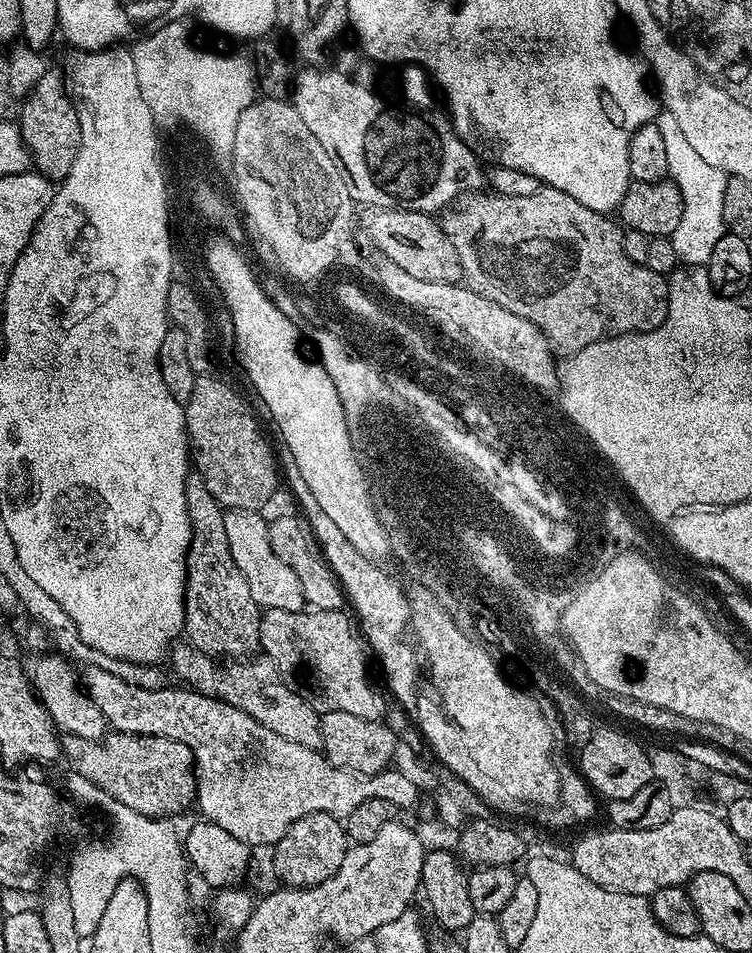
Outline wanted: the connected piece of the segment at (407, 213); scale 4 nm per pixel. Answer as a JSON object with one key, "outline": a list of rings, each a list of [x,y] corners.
{"outline":[[[397,206],[373,207],[371,210],[361,211],[359,218],[376,248],[384,253],[385,258],[394,266],[400,266],[403,272],[410,274],[410,278],[438,284],[460,284],[464,280],[464,271],[458,262],[454,242],[450,242],[444,232],[443,223],[435,215]]]}

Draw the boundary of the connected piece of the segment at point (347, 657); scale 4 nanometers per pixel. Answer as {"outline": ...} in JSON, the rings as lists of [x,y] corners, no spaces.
{"outline":[[[269,608],[260,618],[260,647],[263,655],[272,661],[276,671],[289,681],[295,682],[300,695],[310,701],[317,712],[321,714],[341,712],[342,714],[354,714],[354,718],[380,720],[385,715],[386,703],[384,704],[383,698],[368,685],[368,664],[364,661],[366,648],[354,624],[354,629],[352,629],[346,613],[349,616],[349,613],[344,610],[339,612],[317,612],[315,610],[291,612]]]}

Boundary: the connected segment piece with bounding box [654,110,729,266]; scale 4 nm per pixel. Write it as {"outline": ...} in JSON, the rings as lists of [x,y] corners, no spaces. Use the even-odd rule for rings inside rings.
{"outline":[[[667,110],[661,111],[655,117],[654,123],[665,143],[669,179],[678,186],[683,202],[682,218],[670,237],[676,257],[688,266],[707,265],[710,255],[714,252],[715,243],[727,231],[722,207],[729,177],[695,153],[694,146],[683,137],[678,122]]]}

